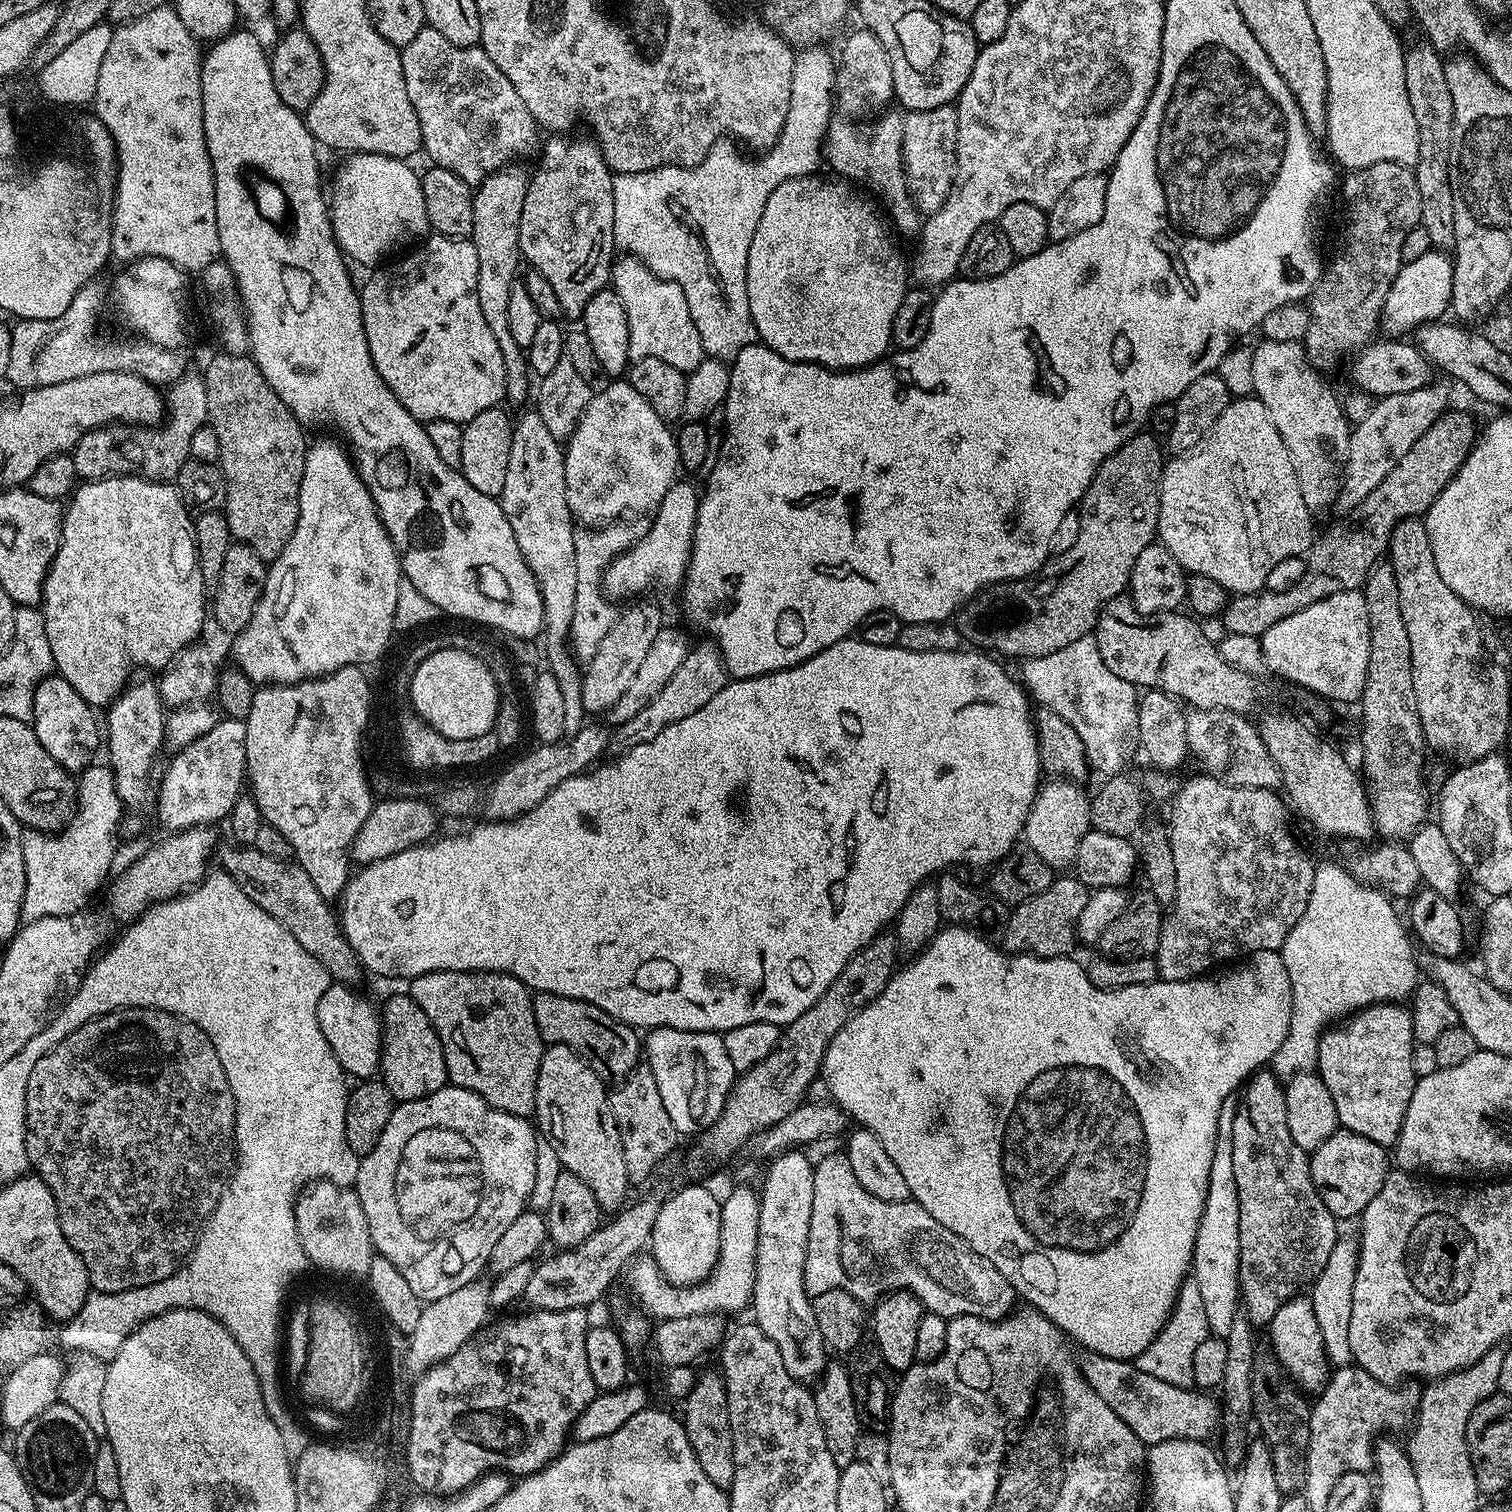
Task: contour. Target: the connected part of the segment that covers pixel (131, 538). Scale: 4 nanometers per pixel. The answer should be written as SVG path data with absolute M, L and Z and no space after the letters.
M107 476L104 480L81 483L72 493L70 503L72 505L67 505L64 514L58 554L52 559L44 583L42 611L46 638L50 638L50 654L54 654L55 671L58 675L66 682L70 682L70 686L74 686L74 690L78 690L78 694L82 694L84 701L92 705L93 709L104 710L124 691L126 687L124 679L128 676L127 668L131 660L136 664L145 664L148 668L163 670L183 648L188 647L199 637L196 635L204 628L204 612L206 616L206 600L204 604L206 593L196 557L196 539L192 537L194 520L188 505L171 483L143 480L140 476Z

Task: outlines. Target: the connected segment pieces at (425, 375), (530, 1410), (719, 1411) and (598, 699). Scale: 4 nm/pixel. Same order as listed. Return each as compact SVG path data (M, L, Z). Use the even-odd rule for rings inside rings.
M439 234L429 235L416 247L409 256L377 267L373 271L377 272L364 285L359 285L370 358L382 382L386 382L394 398L398 398L416 420L445 420L463 426L474 414L497 407L504 400L506 386L502 350L498 350L498 341L490 334L482 306L478 306L478 250L474 250L471 239Z
M583 1308L541 1312L528 1310L525 1313L525 1316L516 1316L498 1325L489 1336L481 1335L462 1345L457 1352L450 1354L450 1358L438 1362L433 1368L423 1369L417 1375L420 1377L416 1385L412 1390L410 1388L410 1419L406 1439L408 1472L421 1493L449 1494L462 1491L488 1472L502 1472L519 1478L540 1471L564 1451L575 1420L597 1396L594 1378L590 1378L590 1362L586 1362L589 1313ZM464 1410L518 1414L528 1430L532 1446L526 1446L516 1462L500 1462L500 1456L486 1454L482 1450L470 1450L474 1446L458 1440L458 1428L452 1430L452 1426L458 1424L458 1412Z
M716 1370L704 1373L701 1371L689 1396L682 1401L682 1407L682 1423L686 1430L686 1438L690 1438L690 1446L694 1450L694 1458L698 1458L698 1466L702 1466L706 1478L710 1478L714 1486L731 1489L734 1482L734 1438L730 1430L723 1375Z
M648 598L629 603L632 605L617 615L614 626L610 626L606 638L602 638L602 643L598 645L598 654L594 654L594 658L587 661L582 672L582 706L585 713L608 713L614 702L618 702L618 698L626 694L630 682L634 682L634 674L638 674L642 661L650 651L650 646L654 646L654 638L658 638L665 620L659 606L652 600L644 599Z

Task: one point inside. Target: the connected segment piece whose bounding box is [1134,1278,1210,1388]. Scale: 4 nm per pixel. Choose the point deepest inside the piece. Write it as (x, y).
(1171, 1356)

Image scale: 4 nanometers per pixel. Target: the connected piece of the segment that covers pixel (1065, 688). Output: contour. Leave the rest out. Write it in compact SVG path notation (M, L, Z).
M1095 635L1083 636L1062 650L1056 651L1052 655L1043 655L1042 658L1023 661L1020 668L1021 683L1025 691L1041 707L1050 708L1056 714L1061 715L1070 726L1077 731L1082 739L1082 744L1087 750L1089 765L1096 771L1102 772L1104 776L1117 775L1121 773L1128 760L1128 750L1130 748L1130 736L1136 732L1137 714L1139 712L1139 695L1135 685L1119 678L1111 673L1106 667L1106 662L1102 660L1101 652Z

